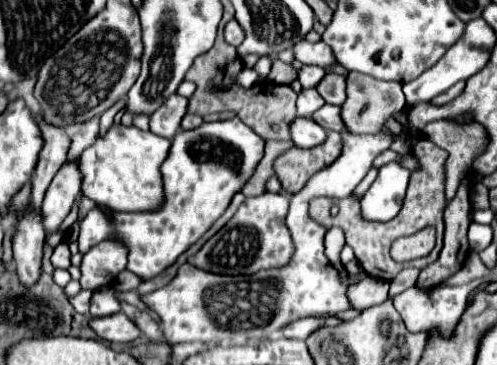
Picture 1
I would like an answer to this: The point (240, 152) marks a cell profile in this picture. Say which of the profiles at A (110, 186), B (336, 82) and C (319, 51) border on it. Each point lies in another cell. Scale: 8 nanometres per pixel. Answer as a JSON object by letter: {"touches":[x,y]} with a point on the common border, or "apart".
{"A":{"touches":[162,188]},"B":"apart","C":"apart"}

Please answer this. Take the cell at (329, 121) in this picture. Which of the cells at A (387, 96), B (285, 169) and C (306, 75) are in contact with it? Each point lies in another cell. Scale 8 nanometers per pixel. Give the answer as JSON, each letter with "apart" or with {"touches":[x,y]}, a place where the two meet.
{"A":{"touches":[342,118]},"B":{"touches":[334,130]},"C":"apart"}

